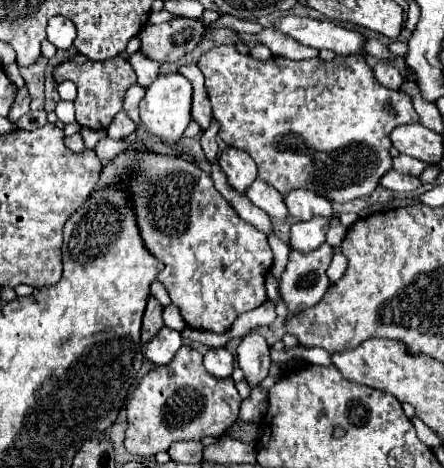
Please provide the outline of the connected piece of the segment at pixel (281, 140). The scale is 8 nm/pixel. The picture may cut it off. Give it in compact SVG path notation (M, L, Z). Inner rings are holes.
M218 45L210 51L206 51L200 59L198 59L198 67L204 75L204 85L206 85L206 93L208 93L208 99L210 99L210 105L212 105L212 113L214 113L214 119L220 123L220 137L232 145L232 147L238 147L242 151L246 151L258 165L258 179L266 181L268 185L272 185L274 189L278 189L282 195L288 195L294 187L302 187L302 189L310 189L330 201L352 201L356 197L364 197L364 195L370 195L376 187L378 187L378 181L380 177L390 171L392 167L392 157L390 157L390 131L392 127L398 127L398 125L404 125L404 123L416 123L418 121L418 113L414 111L414 105L410 101L410 95L400 91L400 89L390 89L390 87L384 87L380 85L376 79L374 79L374 71L372 67L366 63L364 55L336 55L332 61L322 61L320 57L314 57L314 59L306 59L306 61L292 61L292 59L286 59L286 57L272 57L272 59L266 59L266 61L260 61L260 59L254 59L250 55L242 55L236 51L234 45Z

